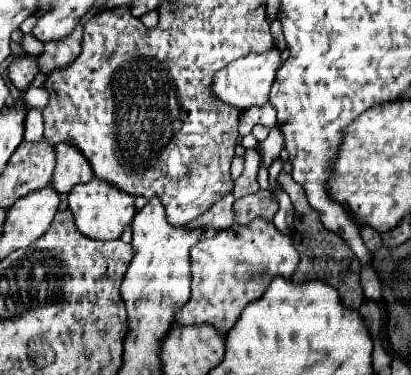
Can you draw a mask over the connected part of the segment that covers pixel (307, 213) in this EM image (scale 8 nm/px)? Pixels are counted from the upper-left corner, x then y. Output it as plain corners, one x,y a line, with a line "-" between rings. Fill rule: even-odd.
281,173
279,181
283,185
283,189
289,193
293,207
295,207
295,229
293,229
293,245
297,247
301,261
299,267
293,275
293,283
303,283
303,281
323,281
331,287
335,287
341,295
341,301
347,309
359,309
363,303
363,291
359,285
359,273
361,273
361,265
357,261
357,257
353,255
353,251
347,247
347,243
333,231
327,231
317,215
317,211
309,205
305,191
299,183
293,181
293,177
289,173

